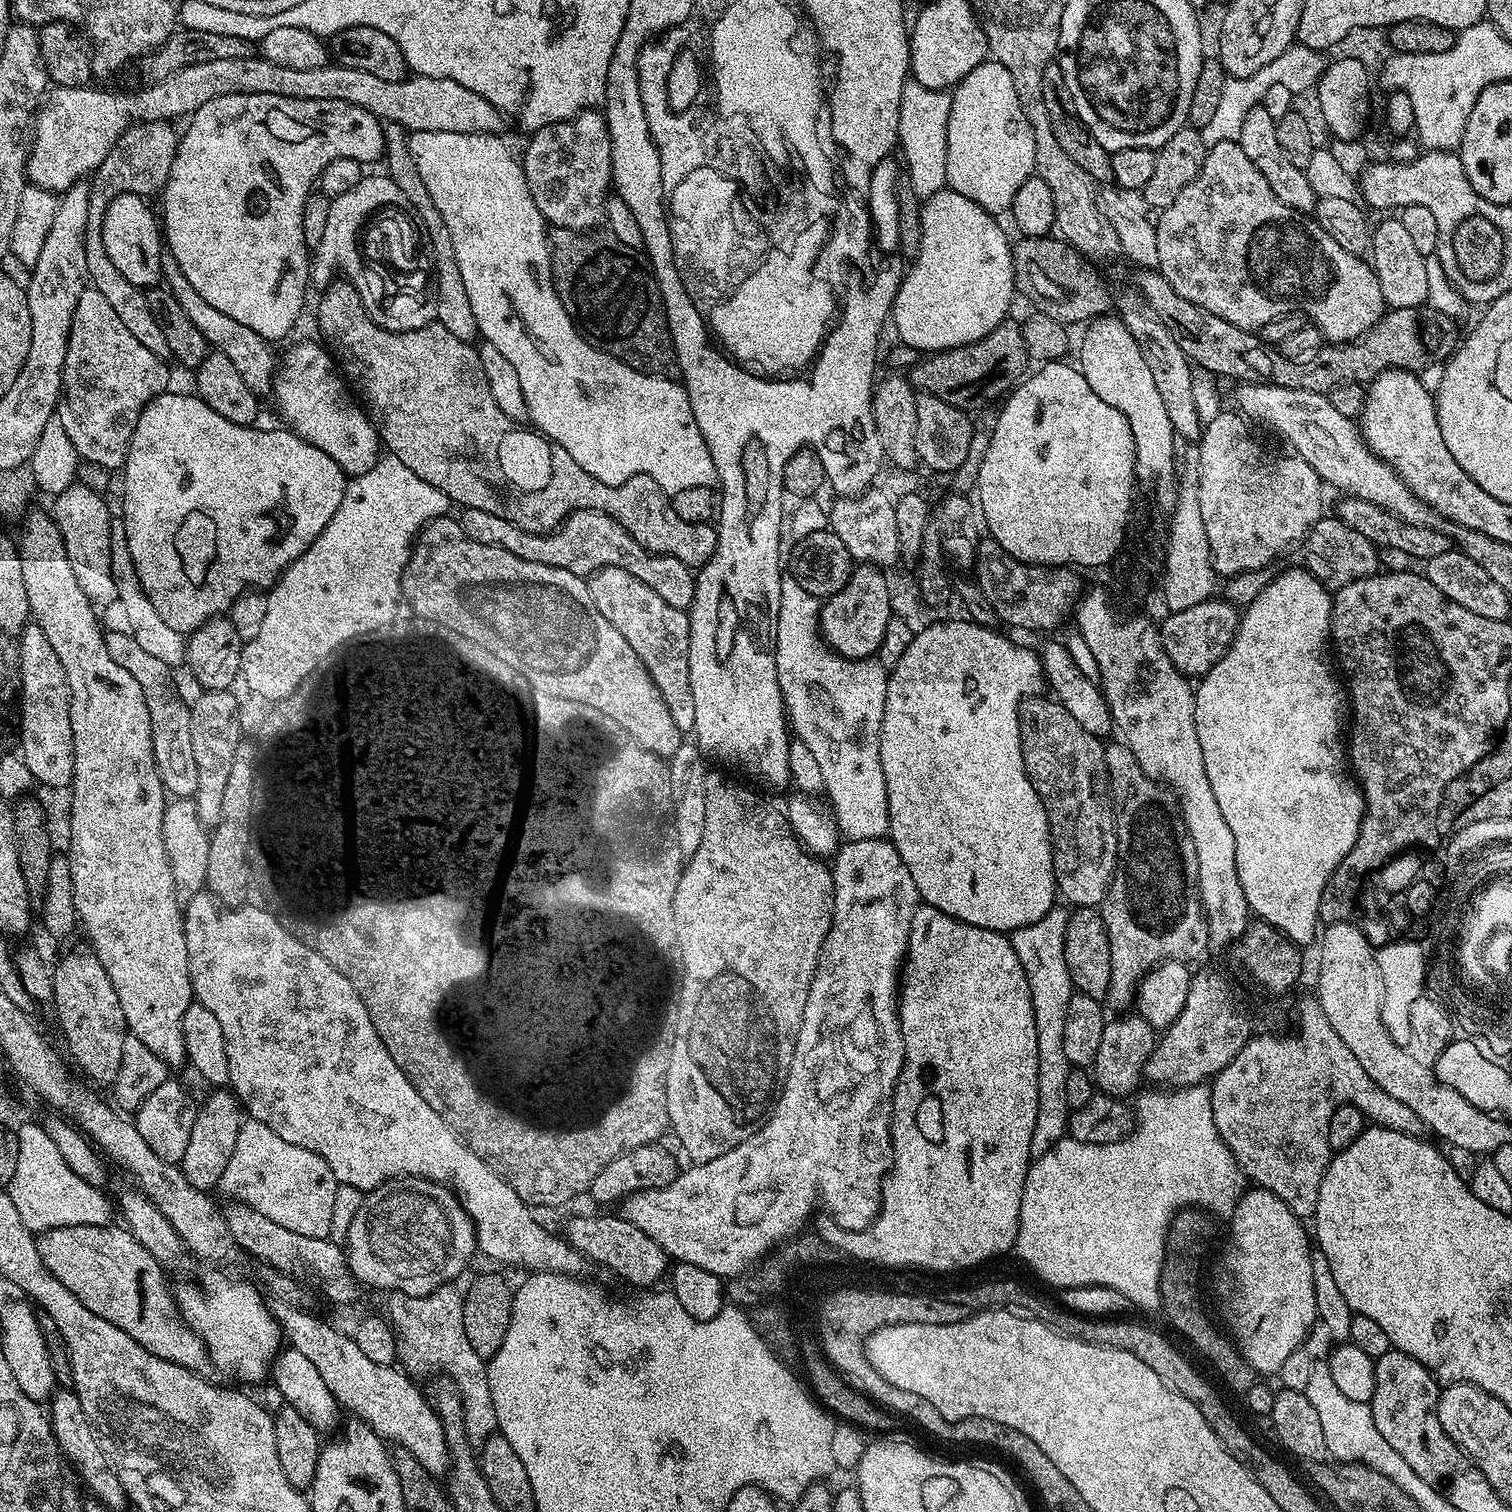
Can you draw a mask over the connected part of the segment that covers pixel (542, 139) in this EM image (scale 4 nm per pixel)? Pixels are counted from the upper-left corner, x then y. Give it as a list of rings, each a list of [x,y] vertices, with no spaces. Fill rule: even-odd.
[[[585,110],[568,120],[554,122],[531,133],[532,141],[522,152],[522,163],[530,194],[534,194],[534,206],[544,215],[552,228],[565,228],[575,232],[596,230],[605,223],[607,200],[612,183],[612,139],[608,133],[608,122],[599,111]]]

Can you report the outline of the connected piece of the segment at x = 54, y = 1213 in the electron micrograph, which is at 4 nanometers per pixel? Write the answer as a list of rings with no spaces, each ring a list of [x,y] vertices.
[[[24,1122],[16,1128],[18,1138],[18,1170],[14,1170],[12,1183],[7,1185],[8,1196],[18,1210],[18,1218],[34,1234],[43,1234],[62,1226],[105,1226],[112,1216],[112,1208],[101,1189],[78,1178],[58,1154],[58,1146],[50,1134],[37,1124]]]

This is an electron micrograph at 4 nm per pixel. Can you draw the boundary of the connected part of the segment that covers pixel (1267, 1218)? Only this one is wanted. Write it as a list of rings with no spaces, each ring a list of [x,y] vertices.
[[[1249,1187],[1240,1197],[1236,1208],[1230,1213],[1232,1233],[1228,1236],[1228,1253],[1224,1256],[1224,1265],[1220,1268],[1220,1281],[1216,1288],[1220,1291],[1220,1300],[1224,1303],[1224,1312],[1228,1315],[1228,1324],[1232,1327],[1236,1348],[1253,1373],[1279,1373],[1282,1362],[1289,1354],[1294,1354],[1304,1343],[1312,1323],[1317,1323],[1316,1303],[1314,1302],[1314,1270],[1312,1269],[1313,1245],[1310,1232],[1304,1229],[1305,1221],[1265,1188]]]

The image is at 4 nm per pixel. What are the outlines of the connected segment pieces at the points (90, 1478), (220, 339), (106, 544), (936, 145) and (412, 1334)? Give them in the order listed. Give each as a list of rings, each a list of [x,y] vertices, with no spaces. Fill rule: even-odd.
[[[60,1390],[53,1395],[50,1401],[50,1419],[52,1421],[52,1433],[56,1436],[56,1444],[59,1446],[63,1459],[68,1460],[76,1467],[78,1475],[84,1479],[84,1484],[89,1488],[91,1495],[106,1507],[113,1510],[129,1507],[128,1495],[124,1493],[122,1482],[118,1482],[116,1472],[108,1463],[108,1457],[104,1449],[100,1447],[96,1439],[96,1431],[86,1418],[86,1410],[82,1410],[82,1402],[78,1402],[78,1394],[74,1390]]]
[[[167,250],[162,254],[162,280],[178,306],[186,310],[186,318],[190,318],[194,326],[198,326],[205,342],[230,358],[231,364],[237,368],[238,374],[242,374],[242,379],[246,381],[246,386],[250,386],[252,393],[258,398],[264,398],[267,392],[269,395],[273,391],[274,377],[278,371],[278,356],[272,353],[273,345],[254,334],[250,326],[242,326],[242,322],[237,322],[235,318],[226,318],[222,310],[214,310],[214,306],[210,306],[210,302],[206,302],[206,298],[202,298],[202,294],[198,294],[194,286],[190,286],[186,274],[182,274],[182,266],[178,266],[174,254]]]
[[[75,482],[56,494],[50,505],[52,519],[56,521],[62,534],[70,566],[74,570],[74,578],[78,578],[78,586],[82,586],[86,598],[94,606],[114,602],[118,594],[118,586],[114,586],[114,574],[110,566],[110,526],[114,523],[114,516],[108,513],[108,504],[102,497],[104,496],[99,491]]]
[[[915,82],[904,86],[900,121],[898,122],[899,148],[904,155],[906,174],[914,194],[927,198],[938,194],[948,182],[946,178],[946,130],[948,129],[948,111],[952,97],[947,91],[927,88]],[[904,143],[904,145],[902,145]]]
[[[441,1286],[429,1296],[391,1293],[387,1319],[398,1337],[398,1360],[409,1373],[445,1372],[458,1389],[464,1406],[464,1429],[473,1441],[483,1442],[497,1431],[496,1415],[490,1398],[486,1362],[474,1354],[462,1322],[464,1309],[460,1290]]]

